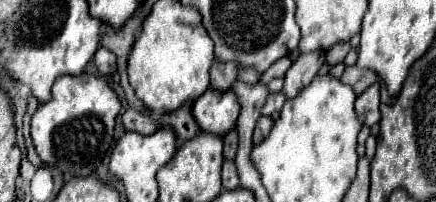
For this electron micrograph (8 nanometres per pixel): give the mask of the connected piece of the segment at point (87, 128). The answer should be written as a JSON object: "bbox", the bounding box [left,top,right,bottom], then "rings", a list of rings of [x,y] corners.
{"bbox":[32,75,120,177],"rings":[[[96,75],[60,77],[52,87],[52,99],[42,103],[32,115],[32,139],[38,157],[50,167],[60,169],[66,177],[86,177],[96,171],[110,149],[116,115],[120,111],[116,91]]]}

